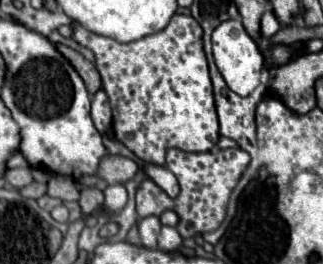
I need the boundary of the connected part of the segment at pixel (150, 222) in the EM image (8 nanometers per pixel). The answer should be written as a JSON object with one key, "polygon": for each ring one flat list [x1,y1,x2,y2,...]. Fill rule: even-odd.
{"polygon":[[147,216,139,220,139,236,145,248,157,248,157,234,161,230,161,222,157,216]]}

